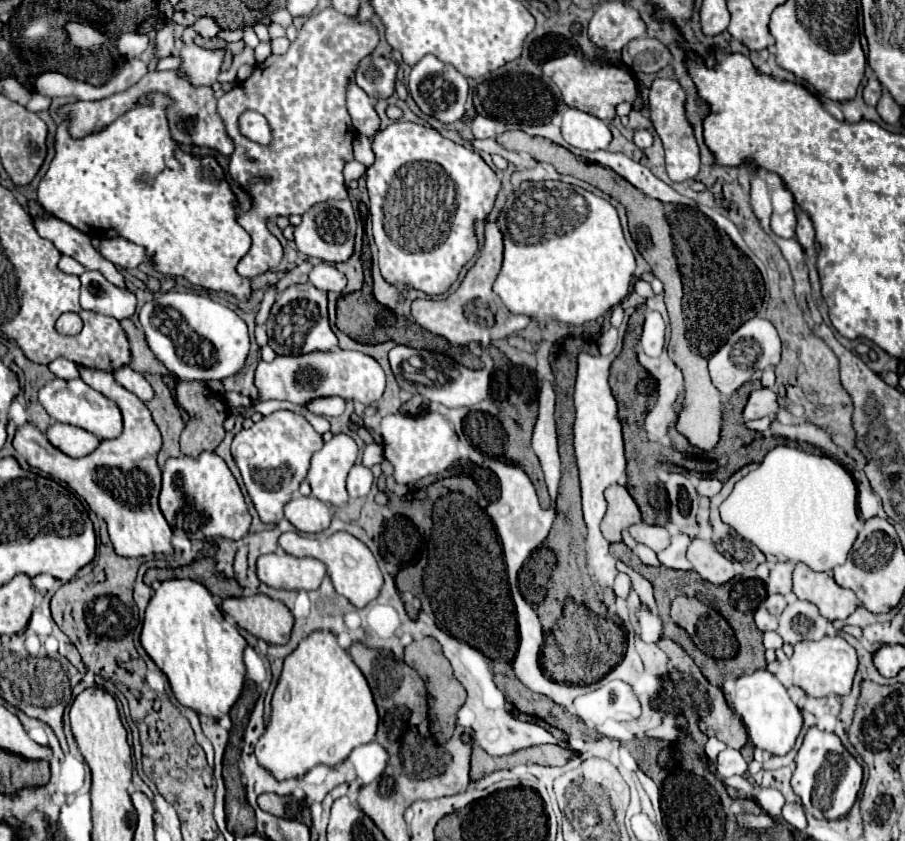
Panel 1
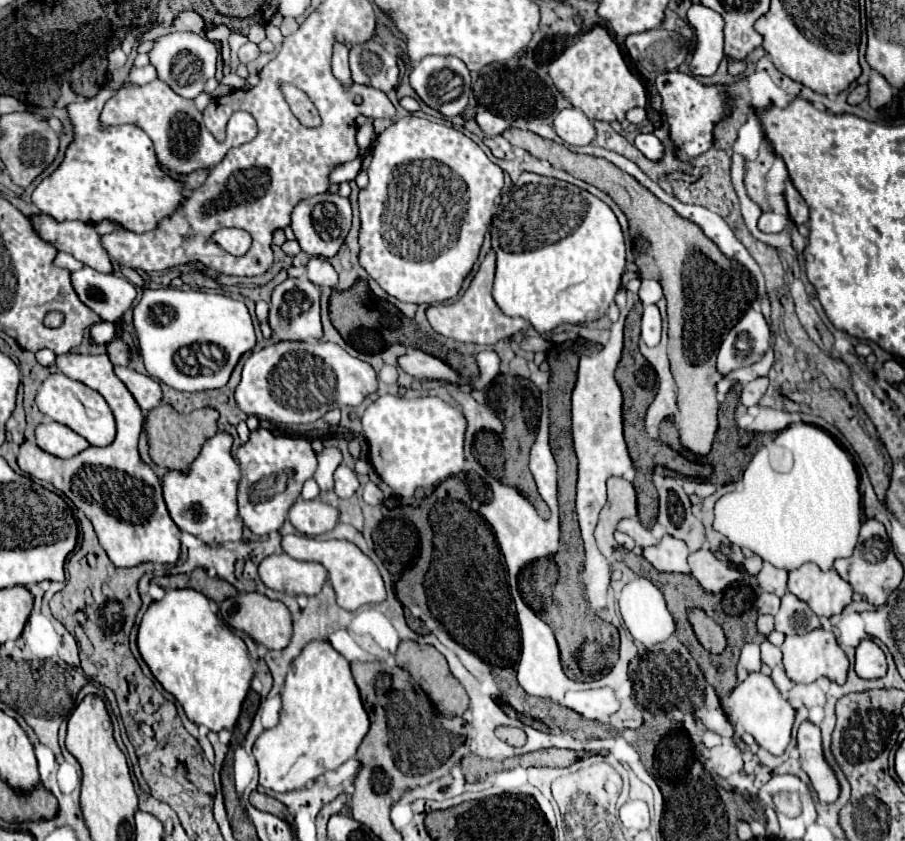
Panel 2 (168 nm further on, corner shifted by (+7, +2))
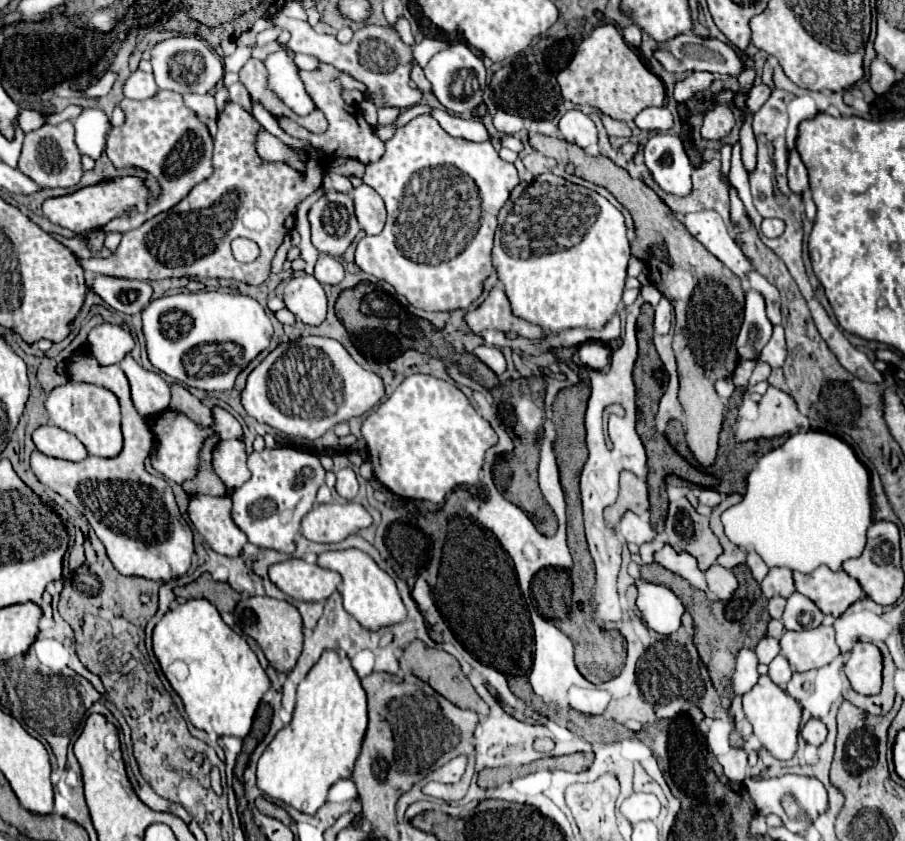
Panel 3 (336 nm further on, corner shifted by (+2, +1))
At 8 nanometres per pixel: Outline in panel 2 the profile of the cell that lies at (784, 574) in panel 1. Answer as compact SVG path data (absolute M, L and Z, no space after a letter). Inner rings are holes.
M763 563L761 571L757 573L757 581L763 591L775 593L777 597L783 597L787 593L787 571L775 569L771 563Z

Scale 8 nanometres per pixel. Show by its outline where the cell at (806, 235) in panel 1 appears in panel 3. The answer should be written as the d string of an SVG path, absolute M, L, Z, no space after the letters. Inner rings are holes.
M796 150L788 156L788 186L790 190L796 190L796 194L804 194L808 190L808 174Z

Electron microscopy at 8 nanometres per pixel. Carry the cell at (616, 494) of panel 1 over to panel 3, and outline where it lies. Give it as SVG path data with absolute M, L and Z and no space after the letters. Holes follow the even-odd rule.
M622 472L620 474L620 496L618 500L608 506L604 510L604 518L606 522L616 528L616 524L620 522L620 518L626 512L634 512L634 514L644 514L648 510L648 490L646 490L646 482L640 480L638 476L634 476L632 472Z

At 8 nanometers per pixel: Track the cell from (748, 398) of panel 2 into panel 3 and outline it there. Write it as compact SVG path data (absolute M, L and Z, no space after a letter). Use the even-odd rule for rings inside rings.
M758 364L758 366L754 368L752 376L750 376L750 386L756 386L758 382L768 380L768 376L770 376L770 366L768 366L768 364Z

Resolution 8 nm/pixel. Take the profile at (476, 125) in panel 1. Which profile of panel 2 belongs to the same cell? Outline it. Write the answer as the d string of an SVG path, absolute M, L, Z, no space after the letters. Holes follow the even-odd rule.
M479 107L477 109L477 123L479 123L479 127L487 133L487 135L499 135L499 133L503 133L507 127L509 127L509 123L503 119L503 117L499 117L499 115L493 115L493 113L489 113L487 109L483 109L483 107Z

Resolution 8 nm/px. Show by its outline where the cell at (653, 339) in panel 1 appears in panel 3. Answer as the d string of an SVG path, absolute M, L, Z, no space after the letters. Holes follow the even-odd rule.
M662 298L654 310L654 332L656 334L668 334L670 320L672 320L672 304L670 304L670 300Z

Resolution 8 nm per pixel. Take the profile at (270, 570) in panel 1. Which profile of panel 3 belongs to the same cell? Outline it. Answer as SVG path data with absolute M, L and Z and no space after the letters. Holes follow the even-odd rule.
M288 558L270 566L268 576L284 594L304 602L324 602L342 580L334 570L308 564L300 558Z

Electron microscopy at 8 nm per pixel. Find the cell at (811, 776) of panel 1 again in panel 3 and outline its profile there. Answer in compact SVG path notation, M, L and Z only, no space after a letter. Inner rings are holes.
M810 718L804 728L802 728L802 738L808 742L808 744L814 744L814 746L820 746L824 740L826 740L826 726L816 720L816 718Z

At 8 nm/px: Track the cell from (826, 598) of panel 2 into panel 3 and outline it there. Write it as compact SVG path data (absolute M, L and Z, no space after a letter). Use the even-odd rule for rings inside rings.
M820 566L810 574L794 572L796 590L808 596L824 614L840 616L850 604L865 597L860 584L844 570L832 572L828 566Z

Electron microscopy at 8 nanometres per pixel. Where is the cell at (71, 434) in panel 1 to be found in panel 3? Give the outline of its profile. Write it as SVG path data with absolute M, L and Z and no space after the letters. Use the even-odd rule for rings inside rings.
M52 424L40 426L38 430L34 430L32 440L34 440L36 448L46 456L72 460L72 462L78 462L88 456L86 446L74 434L58 428L58 426L52 426Z

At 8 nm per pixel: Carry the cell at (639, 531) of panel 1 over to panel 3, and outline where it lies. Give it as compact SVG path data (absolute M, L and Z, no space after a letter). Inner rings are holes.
M628 512L620 524L618 524L618 530L620 534L626 538L626 542L634 542L634 544L644 544L644 542L652 542L656 532L652 530L650 526L650 520L634 514L634 512Z

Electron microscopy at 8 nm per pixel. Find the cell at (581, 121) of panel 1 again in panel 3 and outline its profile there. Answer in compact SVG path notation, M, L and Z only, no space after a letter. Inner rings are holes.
M568 110L562 118L560 118L560 134L566 142L570 144L578 144L580 148L586 148L590 144L598 142L598 132L594 122L590 120L588 114L584 114L582 110Z

